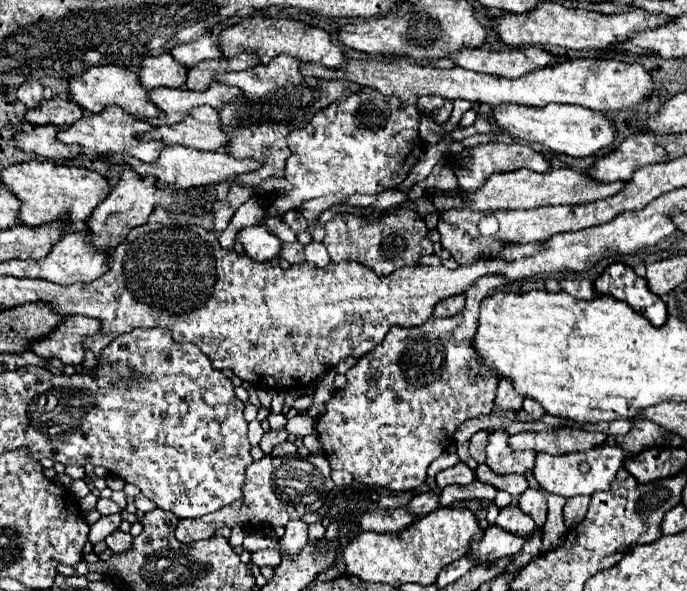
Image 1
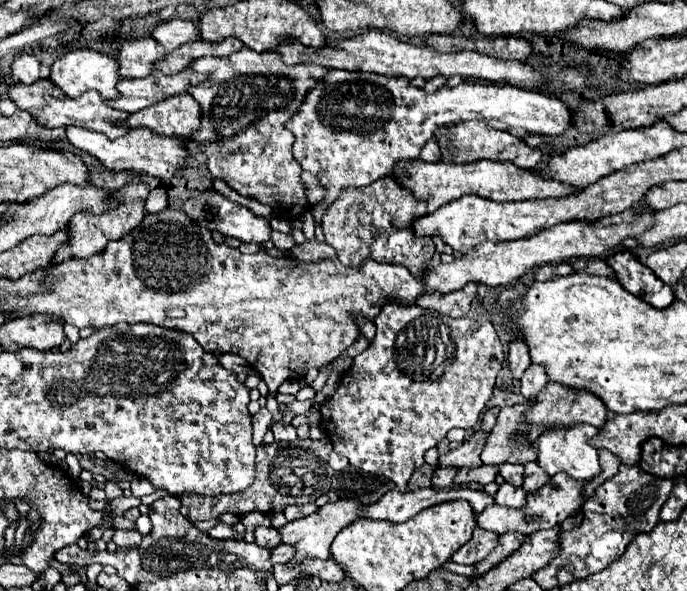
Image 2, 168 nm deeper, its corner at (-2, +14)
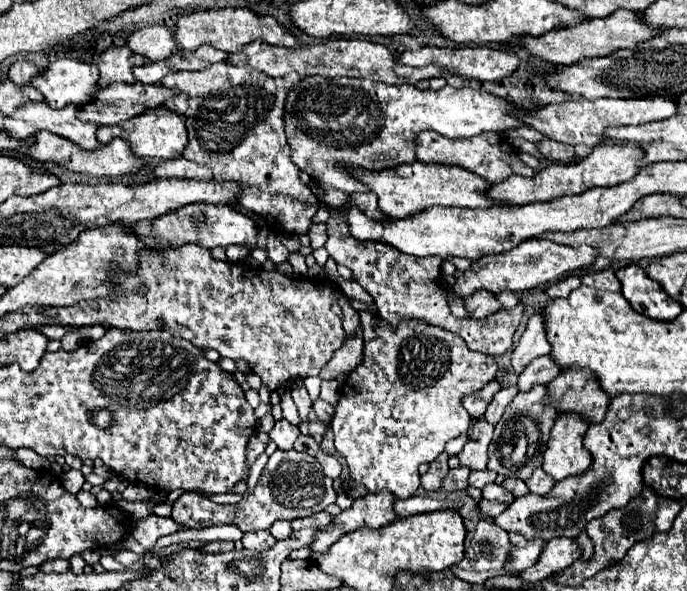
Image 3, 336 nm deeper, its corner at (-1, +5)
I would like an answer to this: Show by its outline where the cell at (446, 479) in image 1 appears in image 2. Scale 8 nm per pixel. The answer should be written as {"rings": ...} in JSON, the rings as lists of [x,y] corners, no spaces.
{"rings":[[[476,430],[468,440],[462,442],[460,448],[446,452],[440,460],[440,466],[458,466],[458,468],[472,466],[472,464],[480,466],[482,464],[480,452],[486,446],[486,438],[488,434],[484,430]]]}

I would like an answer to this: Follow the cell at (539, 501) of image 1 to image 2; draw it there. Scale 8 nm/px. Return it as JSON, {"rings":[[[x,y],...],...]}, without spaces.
{"rings":[[[530,462],[524,468],[526,468],[526,474],[524,474],[524,486],[522,488],[526,492],[534,492],[536,488],[540,488],[542,484],[546,484],[550,480],[550,476],[536,462]]]}

